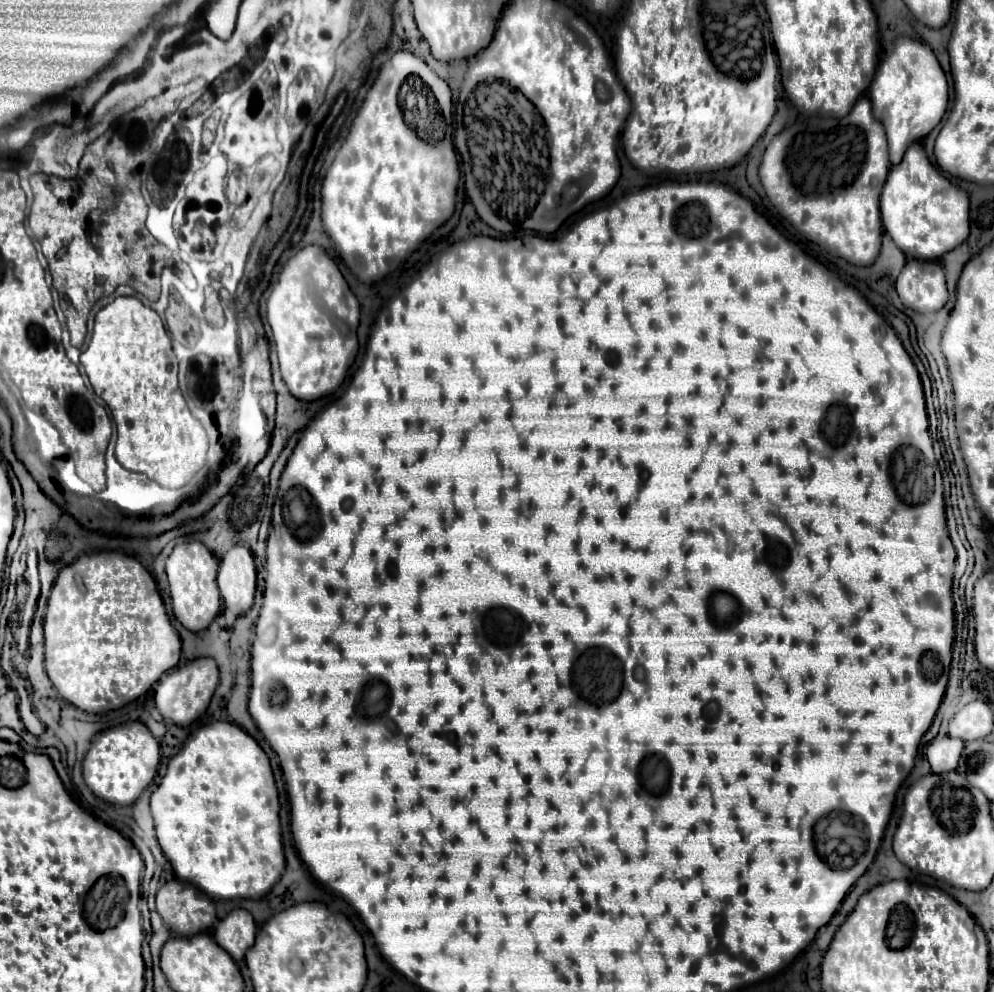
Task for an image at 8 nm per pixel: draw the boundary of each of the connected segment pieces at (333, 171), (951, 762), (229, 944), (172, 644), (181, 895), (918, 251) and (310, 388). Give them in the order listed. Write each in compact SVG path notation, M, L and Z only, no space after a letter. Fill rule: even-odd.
M411 52L393 54L367 92L345 144L323 180L321 218L325 230L343 262L361 280L387 276L455 210L459 184L455 146L445 140L431 146L403 122L397 94L409 74L417 74L437 98L451 98L449 86L421 58Z
M945 736L941 740L931 742L929 748L927 748L927 760L931 764L931 770L935 774L955 770L961 752L963 752L963 742L959 738Z
M239 908L227 914L217 924L215 940L223 950L231 954L233 960L241 962L247 948L251 948L251 944L255 942L255 932L257 932L257 926L253 922L253 916L247 910Z
M119 552L85 554L63 568L51 588L43 628L49 680L67 702L91 714L117 710L137 700L161 678L161 674L178 664L181 656L179 634L167 618L155 580L139 560Z
M169 880L157 892L157 912L165 924L179 936L193 936L215 922L213 900L183 880ZM197 890L197 896L195 896Z
M911 144L883 186L881 218L885 232L905 254L937 260L969 236L969 198L931 166L919 144Z
M305 246L283 266L267 300L267 320L275 336L281 376L295 398L319 400L341 386L357 354L359 302L321 246Z

